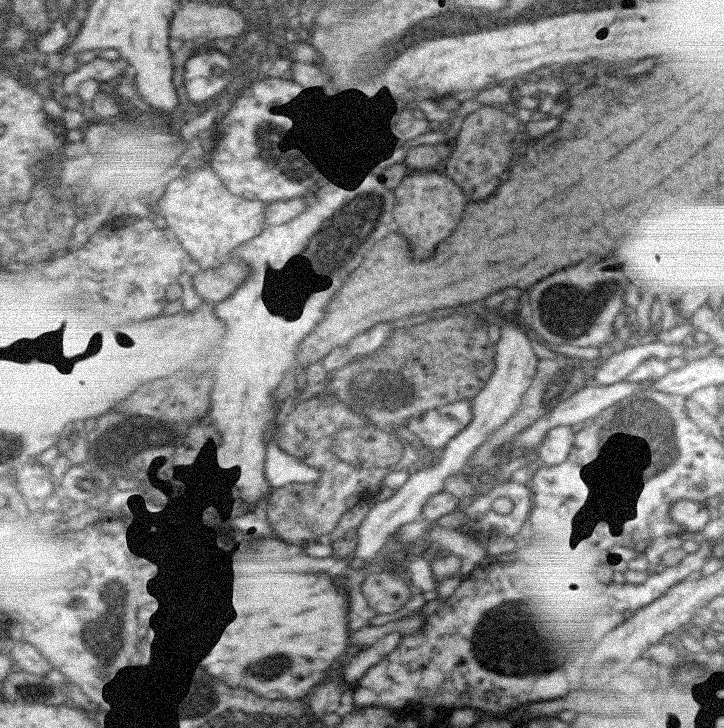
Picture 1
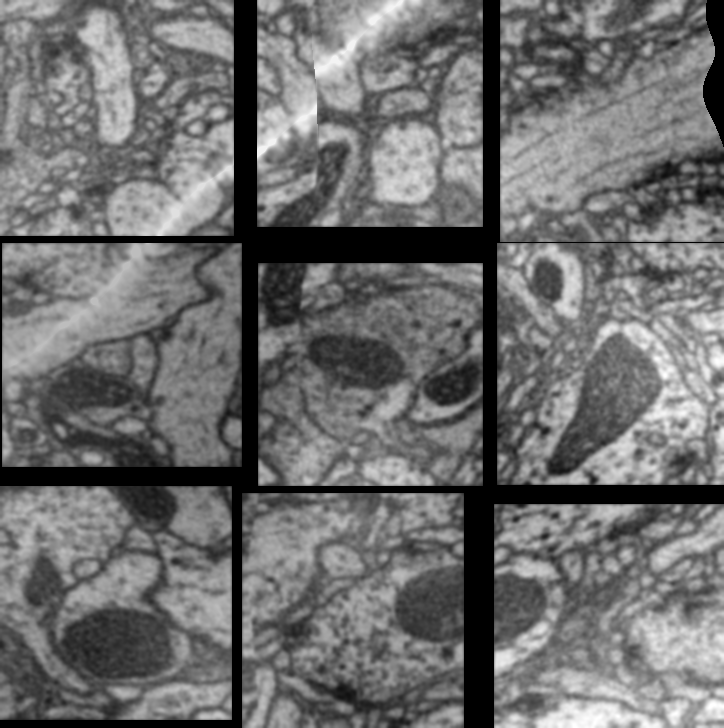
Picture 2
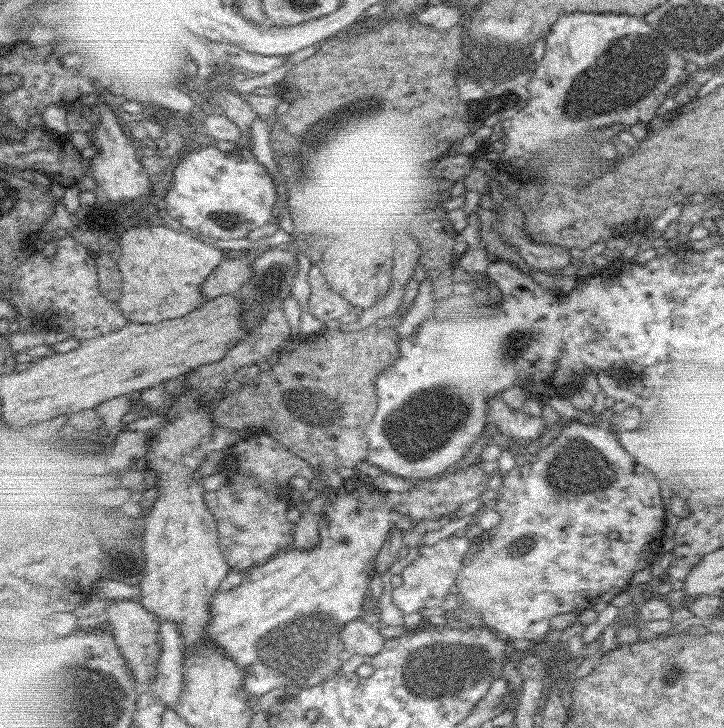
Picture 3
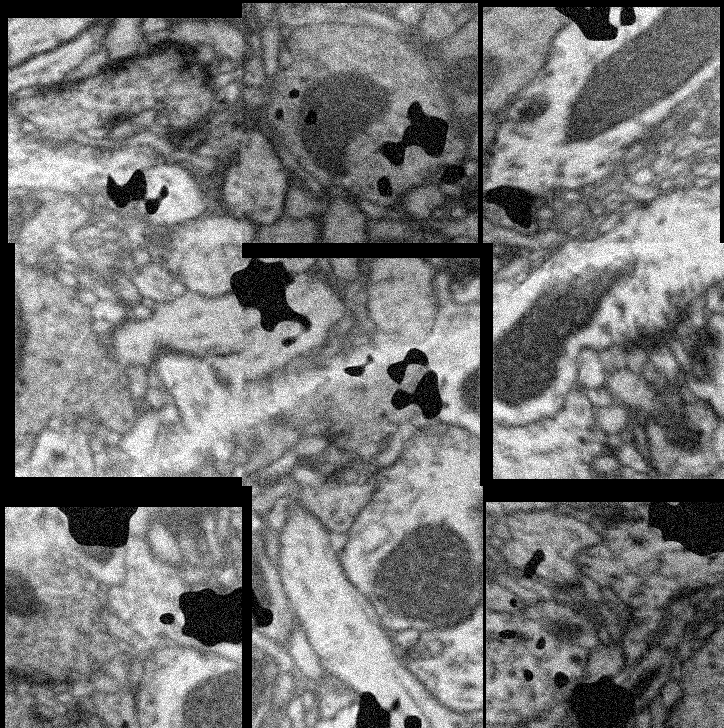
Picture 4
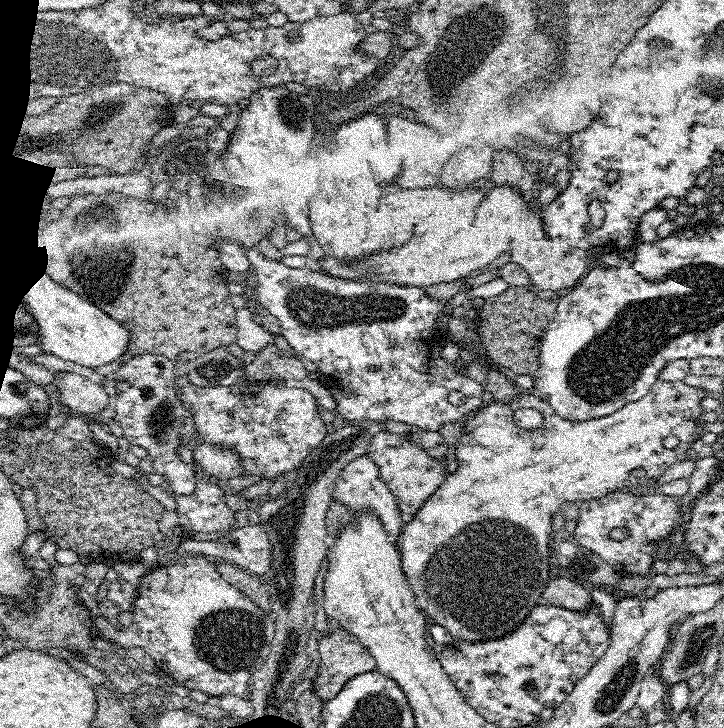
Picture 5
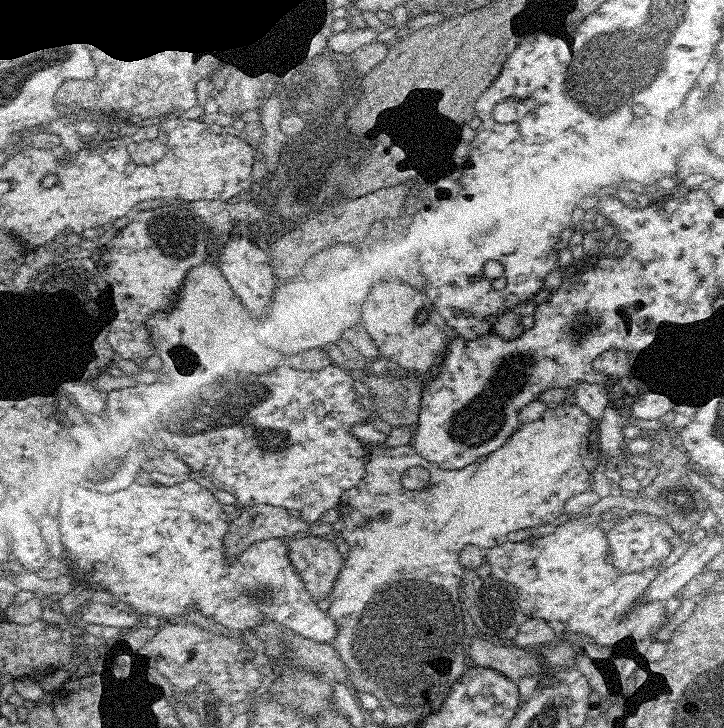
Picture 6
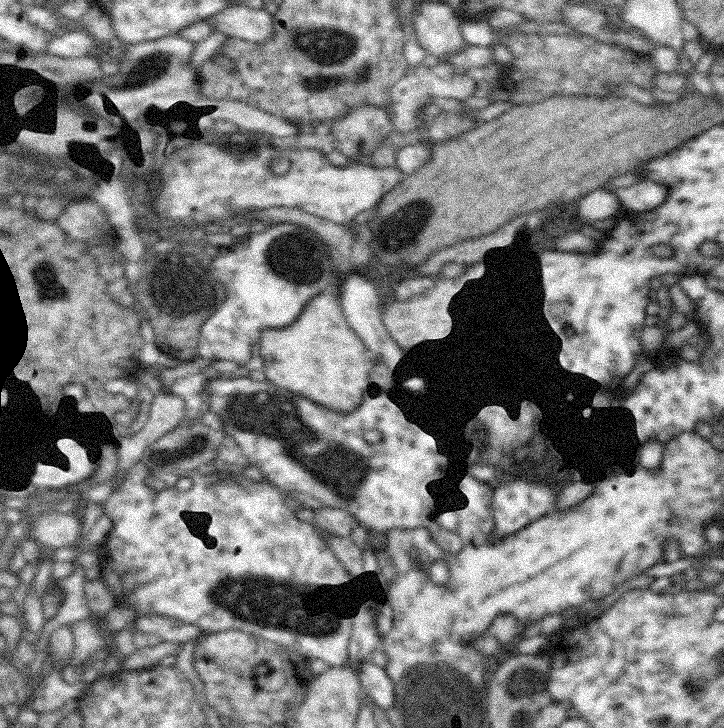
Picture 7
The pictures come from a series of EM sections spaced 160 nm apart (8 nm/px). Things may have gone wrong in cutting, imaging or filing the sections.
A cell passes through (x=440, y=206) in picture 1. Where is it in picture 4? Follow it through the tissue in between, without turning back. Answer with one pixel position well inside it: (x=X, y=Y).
(x=401, y=296)

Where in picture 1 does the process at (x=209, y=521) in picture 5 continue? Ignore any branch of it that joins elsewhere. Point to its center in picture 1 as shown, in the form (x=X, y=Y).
(x=91, y=634)

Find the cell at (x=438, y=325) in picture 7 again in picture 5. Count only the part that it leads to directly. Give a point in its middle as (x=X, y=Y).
(x=454, y=236)

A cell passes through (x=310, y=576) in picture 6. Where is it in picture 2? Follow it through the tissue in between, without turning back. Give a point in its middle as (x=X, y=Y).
(x=306, y=452)

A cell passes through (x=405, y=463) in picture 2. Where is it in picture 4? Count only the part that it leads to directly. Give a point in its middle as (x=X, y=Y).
(x=545, y=541)

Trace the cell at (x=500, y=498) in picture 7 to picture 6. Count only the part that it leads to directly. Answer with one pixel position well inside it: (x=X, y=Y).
(x=683, y=252)

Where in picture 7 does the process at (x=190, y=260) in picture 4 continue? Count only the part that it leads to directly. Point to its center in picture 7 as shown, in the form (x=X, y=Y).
(x=317, y=356)

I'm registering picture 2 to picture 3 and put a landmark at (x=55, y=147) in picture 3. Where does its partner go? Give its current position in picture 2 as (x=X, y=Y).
(x=68, y=123)

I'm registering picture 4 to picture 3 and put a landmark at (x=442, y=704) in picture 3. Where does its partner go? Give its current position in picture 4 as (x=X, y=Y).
(x=567, y=663)

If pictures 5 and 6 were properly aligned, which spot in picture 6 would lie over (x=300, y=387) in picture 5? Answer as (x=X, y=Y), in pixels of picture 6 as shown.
(x=180, y=489)

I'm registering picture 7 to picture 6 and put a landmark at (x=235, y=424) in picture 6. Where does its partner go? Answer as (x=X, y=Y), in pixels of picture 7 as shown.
(x=296, y=427)

